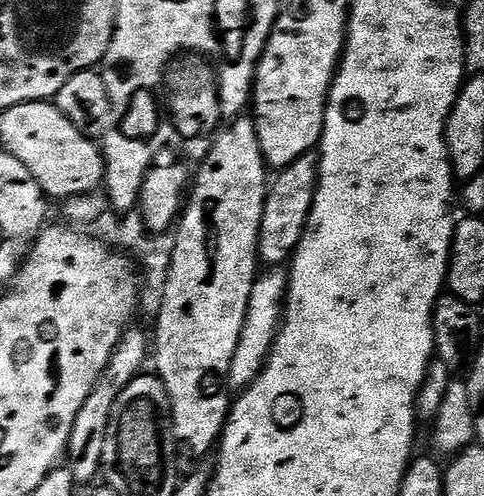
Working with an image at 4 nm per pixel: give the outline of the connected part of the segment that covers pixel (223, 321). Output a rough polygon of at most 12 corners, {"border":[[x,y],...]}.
{"border":[[254,117],[215,135],[173,234],[153,362],[216,449],[261,270]]}

